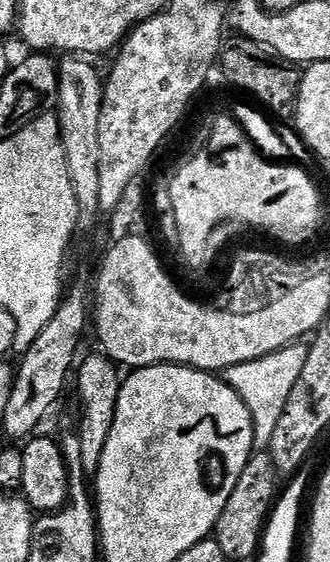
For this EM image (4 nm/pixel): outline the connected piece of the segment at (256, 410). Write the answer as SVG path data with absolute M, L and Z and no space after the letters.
M305 342L293 343L275 353L260 357L259 360L245 361L224 371L223 380L240 396L251 412L254 451L268 449L271 437L275 434L275 427L287 406L287 399L291 396L304 365L307 364L309 347L310 345Z

